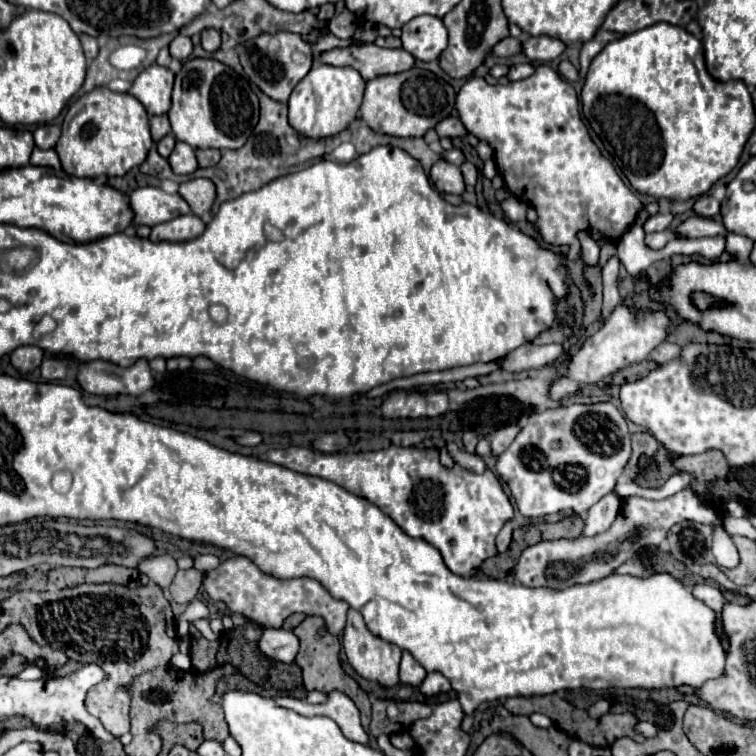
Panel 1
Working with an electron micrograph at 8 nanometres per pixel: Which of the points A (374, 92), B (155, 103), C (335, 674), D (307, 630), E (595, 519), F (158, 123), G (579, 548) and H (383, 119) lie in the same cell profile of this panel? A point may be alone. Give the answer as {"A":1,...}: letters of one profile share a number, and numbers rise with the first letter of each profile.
{"A":1,"B":2,"C":3,"D":3,"E":4,"F":5,"G":6,"H":1}

